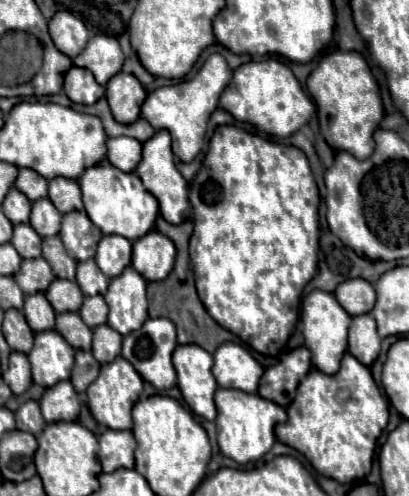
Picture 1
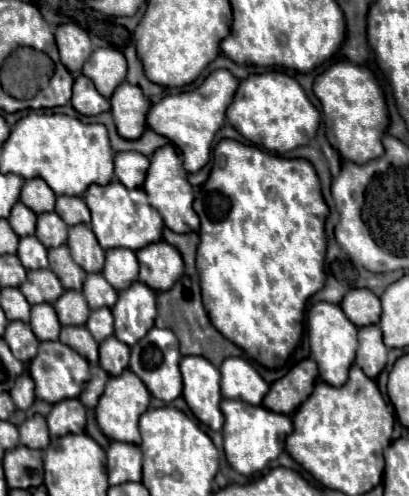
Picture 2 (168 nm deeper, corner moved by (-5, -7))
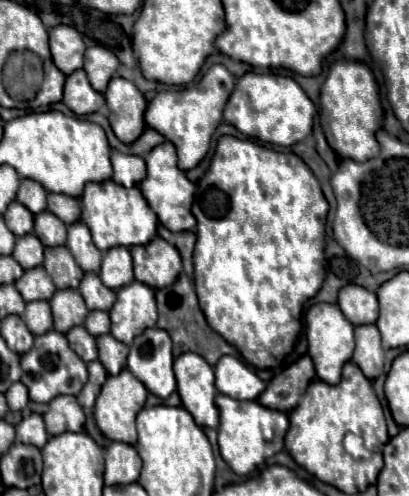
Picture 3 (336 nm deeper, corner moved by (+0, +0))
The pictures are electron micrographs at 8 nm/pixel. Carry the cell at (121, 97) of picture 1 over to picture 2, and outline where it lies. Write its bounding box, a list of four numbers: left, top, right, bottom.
[111,82,151,140]

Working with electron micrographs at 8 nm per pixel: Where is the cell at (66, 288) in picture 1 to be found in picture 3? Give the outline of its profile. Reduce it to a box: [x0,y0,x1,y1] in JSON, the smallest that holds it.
[50,289,88,333]

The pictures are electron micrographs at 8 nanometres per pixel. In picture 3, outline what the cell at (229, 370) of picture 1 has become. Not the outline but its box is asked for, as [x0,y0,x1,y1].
[214,355,266,399]

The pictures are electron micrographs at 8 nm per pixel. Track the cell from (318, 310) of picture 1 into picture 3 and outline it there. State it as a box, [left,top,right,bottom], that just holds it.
[306,303,354,385]

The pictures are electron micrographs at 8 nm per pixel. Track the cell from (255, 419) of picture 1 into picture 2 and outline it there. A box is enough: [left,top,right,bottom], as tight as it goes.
[221,400,293,474]

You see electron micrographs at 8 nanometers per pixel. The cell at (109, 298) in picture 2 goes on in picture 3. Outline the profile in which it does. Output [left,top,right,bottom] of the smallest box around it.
[78,273,116,311]

